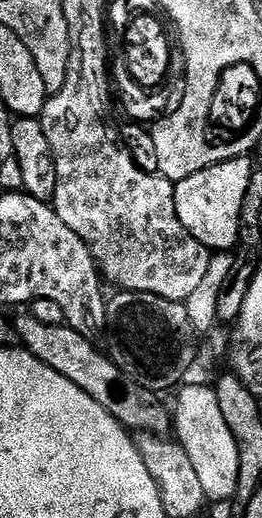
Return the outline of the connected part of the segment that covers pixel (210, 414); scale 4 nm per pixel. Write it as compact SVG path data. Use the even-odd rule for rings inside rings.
M185 384L179 388L176 407L172 413L172 429L178 444L188 451L196 475L204 486L207 502L237 498L240 483L240 451L228 423L221 414L218 392L213 386Z

